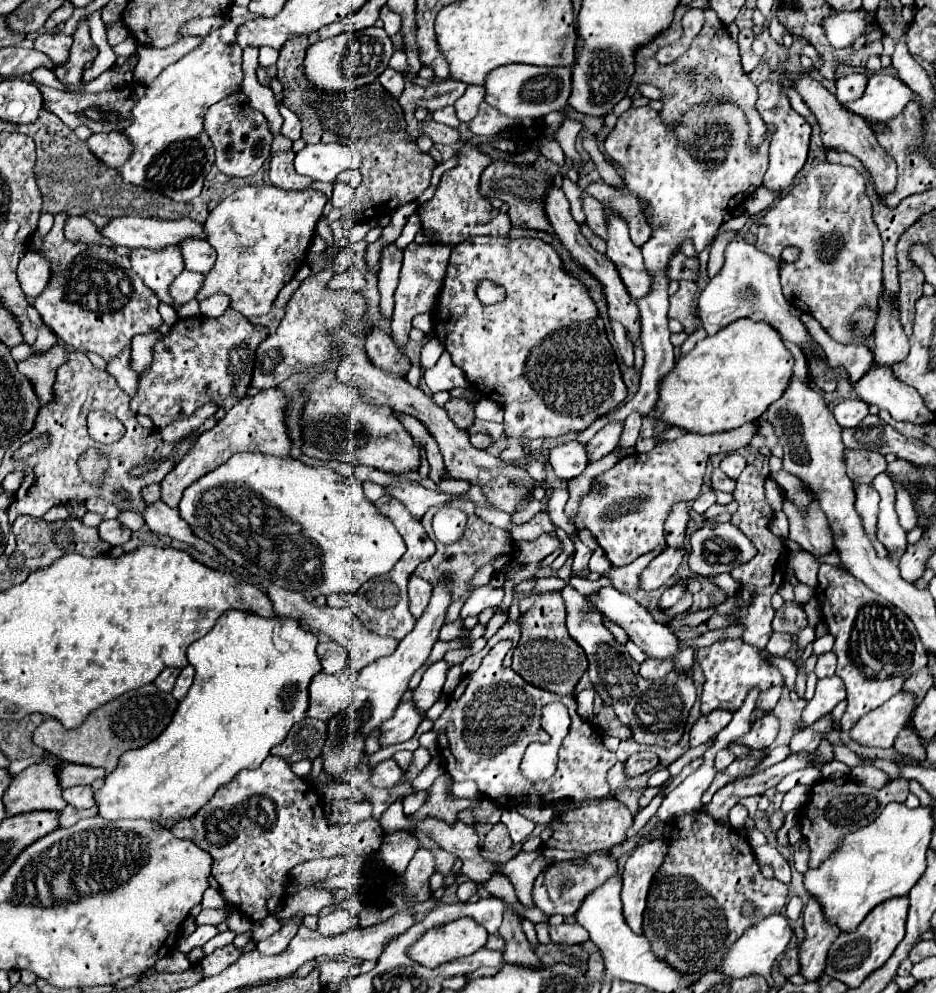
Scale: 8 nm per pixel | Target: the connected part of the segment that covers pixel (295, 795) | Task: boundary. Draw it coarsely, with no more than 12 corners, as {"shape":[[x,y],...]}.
{"shape":[[279,756],[171,828],[261,922],[297,864],[375,854],[375,818],[333,824]]}

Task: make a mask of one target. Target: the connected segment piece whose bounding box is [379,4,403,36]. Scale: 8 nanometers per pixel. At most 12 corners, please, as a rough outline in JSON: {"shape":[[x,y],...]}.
{"shape":[[387,4],[379,16],[383,30],[393,36],[401,30],[401,16]]}

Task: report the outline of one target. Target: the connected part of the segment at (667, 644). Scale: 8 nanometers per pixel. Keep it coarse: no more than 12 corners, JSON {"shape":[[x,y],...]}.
{"shape":[[613,586],[589,600],[653,658],[691,672],[695,652]]}

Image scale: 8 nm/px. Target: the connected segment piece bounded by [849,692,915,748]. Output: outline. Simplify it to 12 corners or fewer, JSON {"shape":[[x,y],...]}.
{"shape":[[899,692],[849,730],[861,746],[891,748],[915,696]]}

